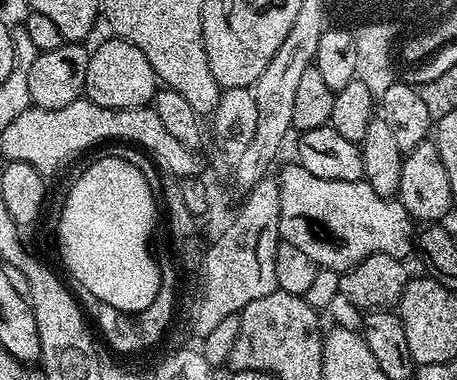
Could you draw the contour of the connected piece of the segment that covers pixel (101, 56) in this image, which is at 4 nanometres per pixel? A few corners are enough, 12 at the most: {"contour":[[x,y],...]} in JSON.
{"contour":[[127,40],[93,48],[86,99],[106,108],[146,108],[157,77]]}

